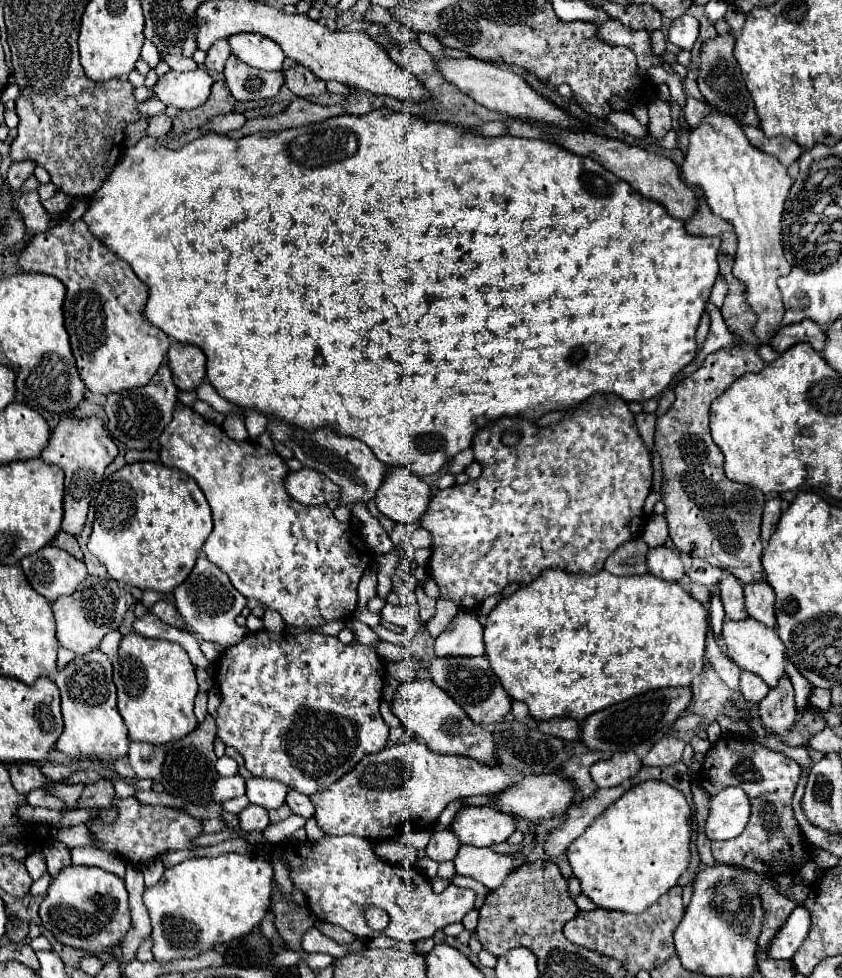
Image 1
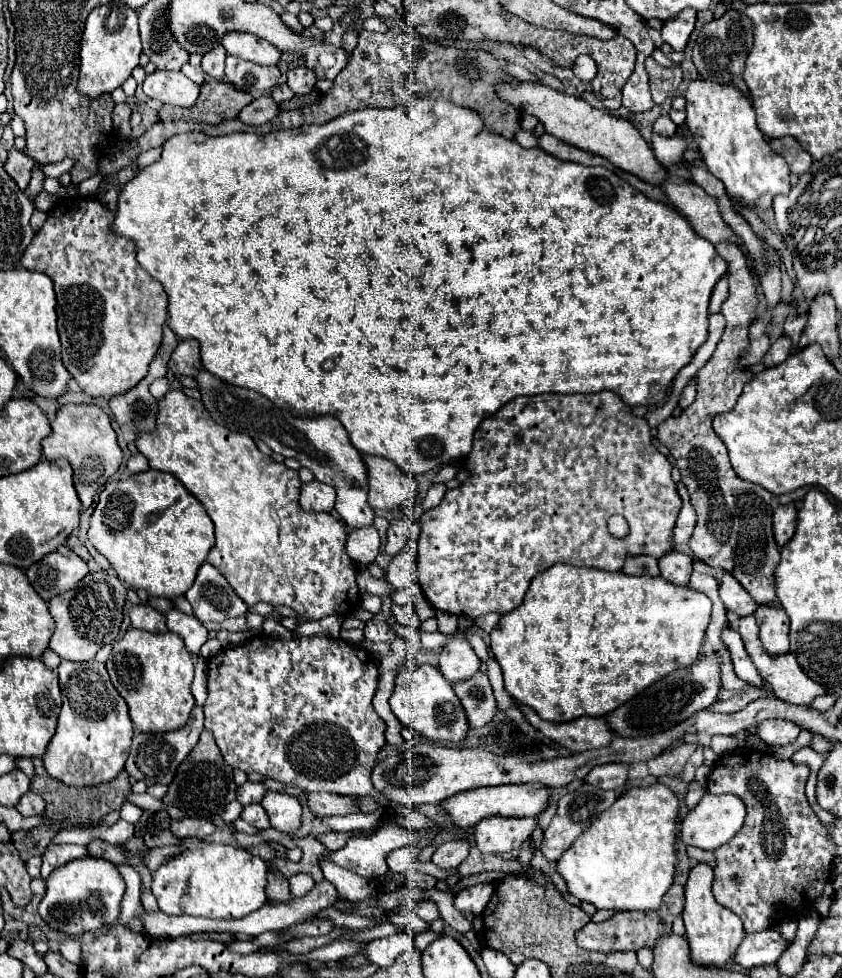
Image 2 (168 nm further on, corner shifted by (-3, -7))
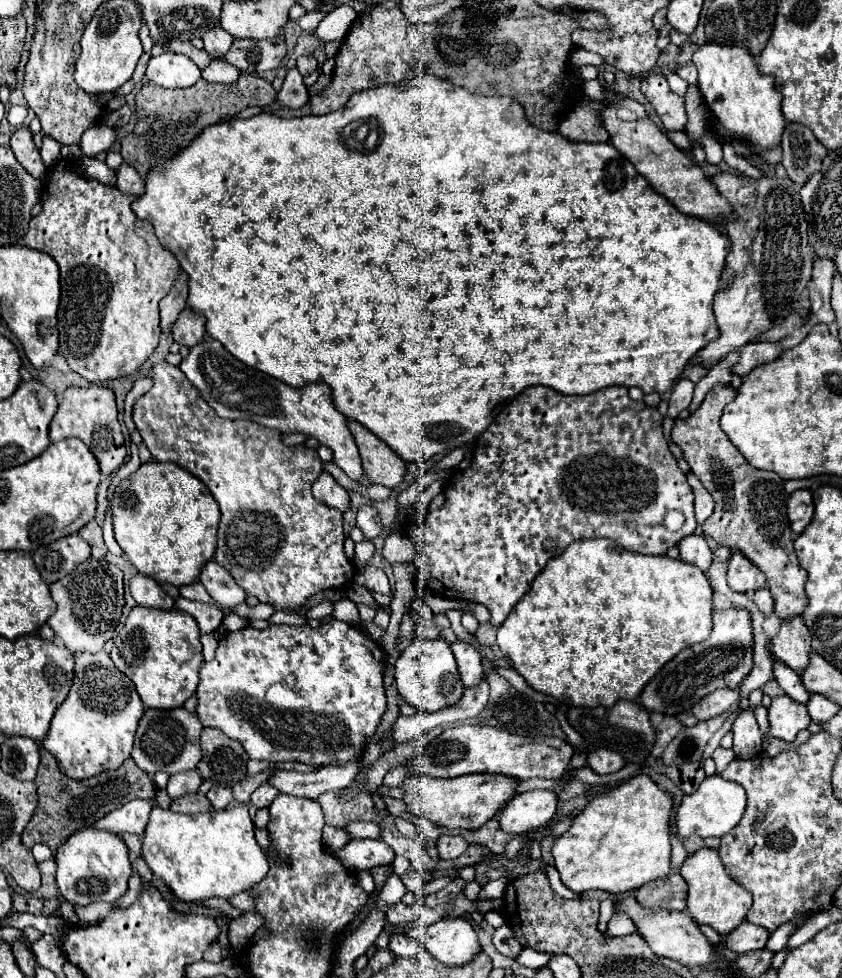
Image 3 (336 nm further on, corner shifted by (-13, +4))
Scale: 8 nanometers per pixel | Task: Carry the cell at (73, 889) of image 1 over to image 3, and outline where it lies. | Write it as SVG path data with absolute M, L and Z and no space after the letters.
M84 828L80 832L74 832L56 850L54 860L58 864L56 884L70 904L90 904L96 900L114 902L128 890L132 864L128 860L128 848L118 834L96 828Z

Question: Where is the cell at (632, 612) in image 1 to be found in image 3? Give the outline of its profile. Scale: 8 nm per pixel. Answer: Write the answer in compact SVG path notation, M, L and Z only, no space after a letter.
M608 538L580 540L576 544L570 544L560 556L552 558L546 564L544 572L540 572L540 576L536 576L536 580L532 580L528 594L524 594L518 602L520 604L516 604L512 614L508 614L506 622L498 628L498 648L512 662L514 670L534 690L548 694L548 696L554 696L568 706L584 706L584 708L604 706L604 708L610 708L616 704L616 700L636 700L640 696L640 692L644 690L644 686L654 678L654 674L666 662L670 662L684 648L690 648L696 642L704 642L712 630L712 588L710 588L706 574L700 568L696 568L688 562L682 562L682 560L674 560L670 556L646 556L646 554L638 554L632 550L622 550L622 548L614 546L614 542L610 542Z

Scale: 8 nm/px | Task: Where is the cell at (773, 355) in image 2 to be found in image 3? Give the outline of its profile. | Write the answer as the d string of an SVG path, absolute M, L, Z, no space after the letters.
M770 342L746 344L740 350L740 358L732 366L732 372L738 374L738 376L744 376L744 374L752 372L756 366L760 366L764 362L772 362L776 354L782 354L782 348L778 344L770 344Z

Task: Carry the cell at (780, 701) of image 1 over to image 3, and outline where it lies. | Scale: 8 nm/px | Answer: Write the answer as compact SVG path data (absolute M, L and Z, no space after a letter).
M776 696L768 708L768 736L792 742L796 734L812 722L806 706L796 704L790 696Z

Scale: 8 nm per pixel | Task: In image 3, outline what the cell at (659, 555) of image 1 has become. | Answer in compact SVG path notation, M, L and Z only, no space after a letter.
M690 534L684 540L678 542L680 548L680 558L688 564L694 564L698 568L702 568L702 572L706 572L712 564L712 550L706 544L706 538L700 534Z

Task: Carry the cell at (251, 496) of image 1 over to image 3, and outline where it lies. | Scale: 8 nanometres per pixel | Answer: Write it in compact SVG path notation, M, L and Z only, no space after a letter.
M160 360L152 366L152 388L140 396L136 402L134 402L134 410L132 410L132 420L138 428L138 432L142 434L142 440L144 444L148 446L150 454L154 456L154 460L158 462L176 462L178 466L190 470L196 478L200 478L208 490L212 492L212 496L216 498L218 506L220 506L220 512L222 512L222 518L220 518L220 526L218 526L218 548L216 548L216 564L220 564L222 568L226 568L232 578L236 580L236 584L248 594L248 596L256 596L262 604L270 604L272 608L276 610L284 610L284 612L294 612L298 610L310 596L314 596L316 592L320 590L326 590L326 588L344 588L352 582L354 574L356 574L356 568L354 564L346 558L344 554L344 532L342 532L342 514L340 510L336 508L328 508L320 502L314 500L312 492L310 492L310 486L312 482L322 474L322 460L318 458L318 452L306 444L298 444L298 446L286 446L282 442L282 432L280 430L268 430L260 424L254 424L252 420L224 420L216 414L212 414L212 410L208 408L208 404L202 400L200 392L196 390L196 386L184 376L184 372L178 368L178 366L172 366L168 364L166 360Z

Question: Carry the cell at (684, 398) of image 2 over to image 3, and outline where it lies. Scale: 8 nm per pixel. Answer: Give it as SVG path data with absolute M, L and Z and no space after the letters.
M680 380L674 390L672 390L672 396L668 400L668 416L670 418L676 418L680 410L688 408L690 400L692 400L692 392L694 392L694 384L690 380Z

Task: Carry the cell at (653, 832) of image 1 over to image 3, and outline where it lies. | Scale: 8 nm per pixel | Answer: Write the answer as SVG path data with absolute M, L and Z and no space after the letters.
M638 774L620 786L596 796L588 806L572 820L568 832L558 836L552 844L554 866L560 872L560 880L572 892L588 890L608 890L612 894L622 894L628 890L638 890L650 880L668 876L670 868L670 810L672 798L662 792L646 774Z

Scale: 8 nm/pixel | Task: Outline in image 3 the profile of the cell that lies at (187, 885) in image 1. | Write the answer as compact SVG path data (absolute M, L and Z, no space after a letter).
M246 804L194 816L176 814L154 806L142 838L142 858L152 872L184 902L240 894L268 874L268 858L254 840L254 824Z

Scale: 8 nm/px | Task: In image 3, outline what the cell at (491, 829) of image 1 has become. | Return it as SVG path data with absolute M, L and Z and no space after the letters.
M530 790L516 794L500 812L498 822L504 832L524 834L546 826L556 812L556 794L552 790Z

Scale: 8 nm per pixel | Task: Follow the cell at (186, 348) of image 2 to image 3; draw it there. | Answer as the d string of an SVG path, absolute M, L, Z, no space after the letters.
M186 306L172 326L172 336L180 346L192 348L192 344L198 344L206 336L204 324L206 324L206 318L194 312L190 306Z

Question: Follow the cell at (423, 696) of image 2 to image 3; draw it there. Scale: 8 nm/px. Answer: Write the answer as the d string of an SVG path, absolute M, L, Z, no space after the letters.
M414 638L412 644L402 650L394 668L396 668L394 672L396 688L400 696L406 702L414 704L418 710L438 712L440 706L456 704L456 700L460 700L464 692L454 654L444 638Z

